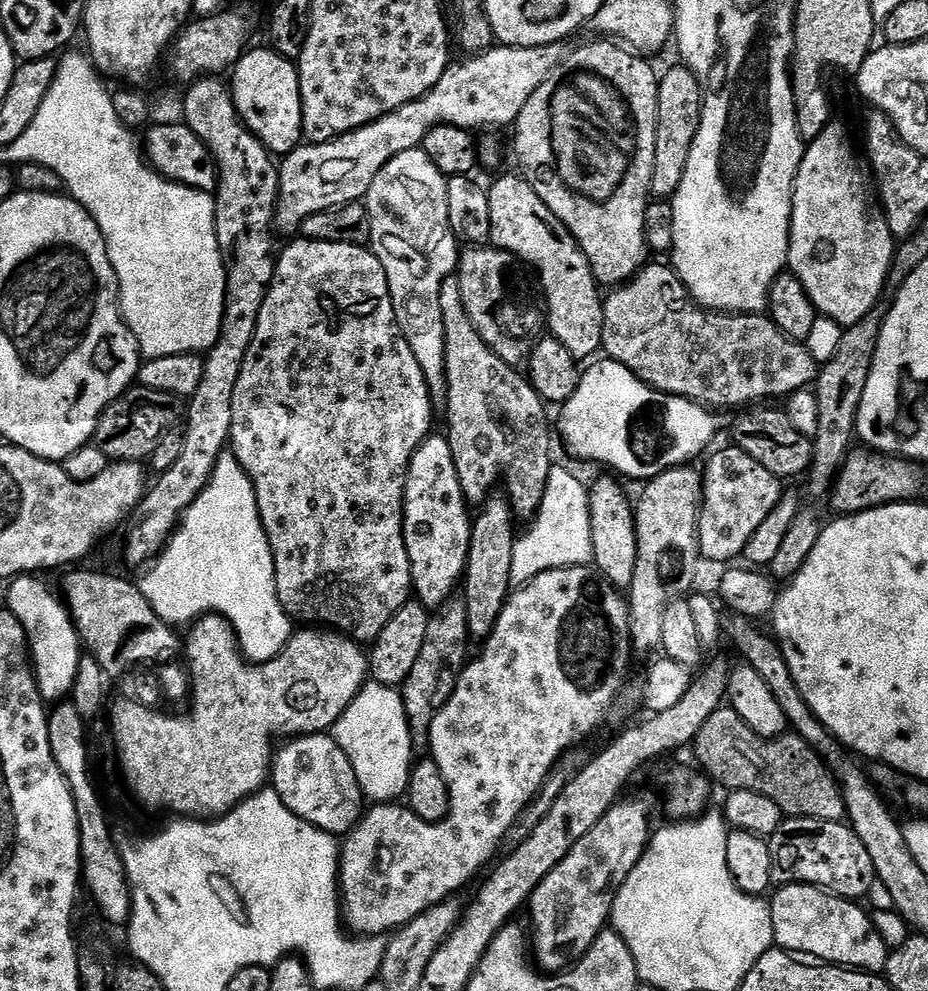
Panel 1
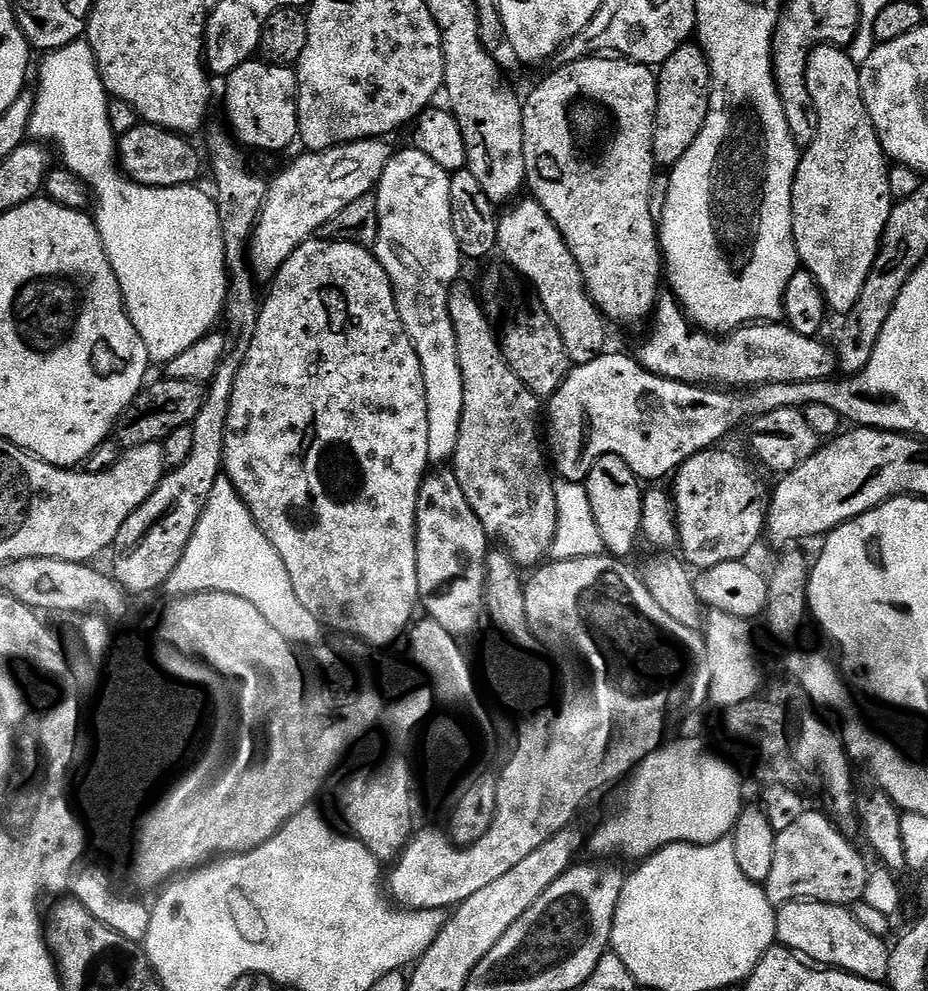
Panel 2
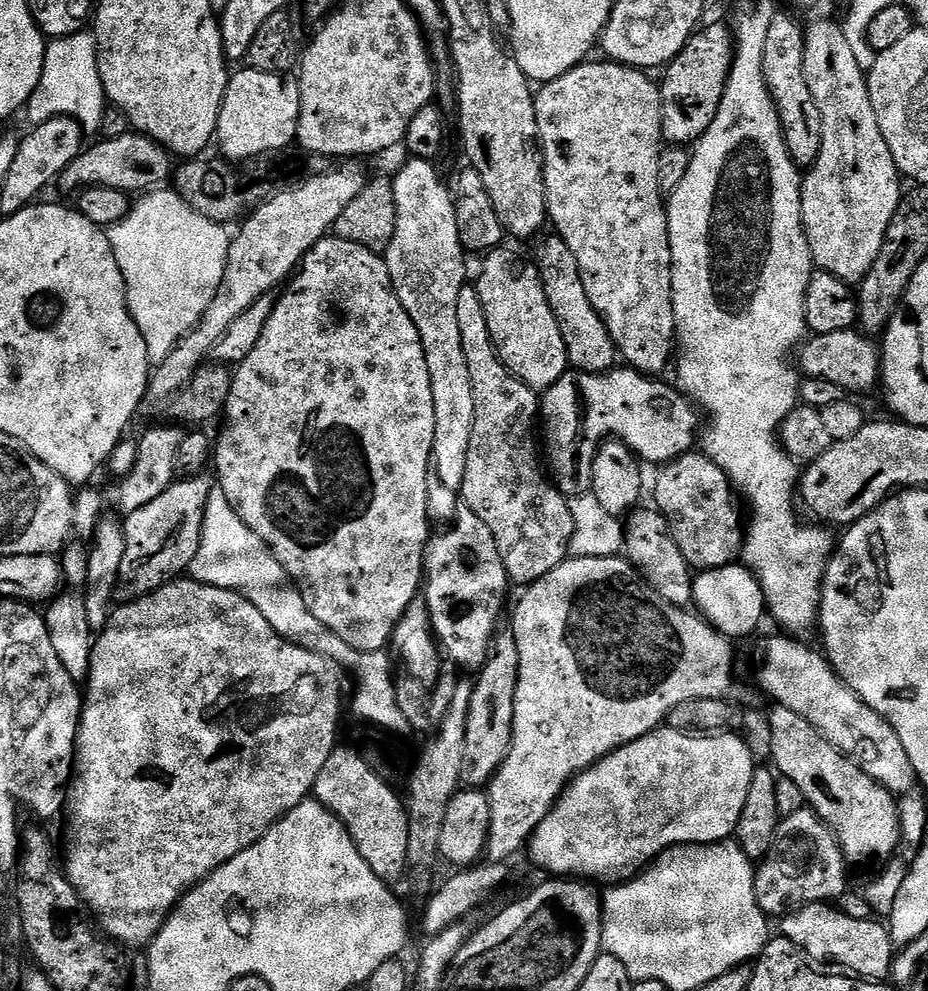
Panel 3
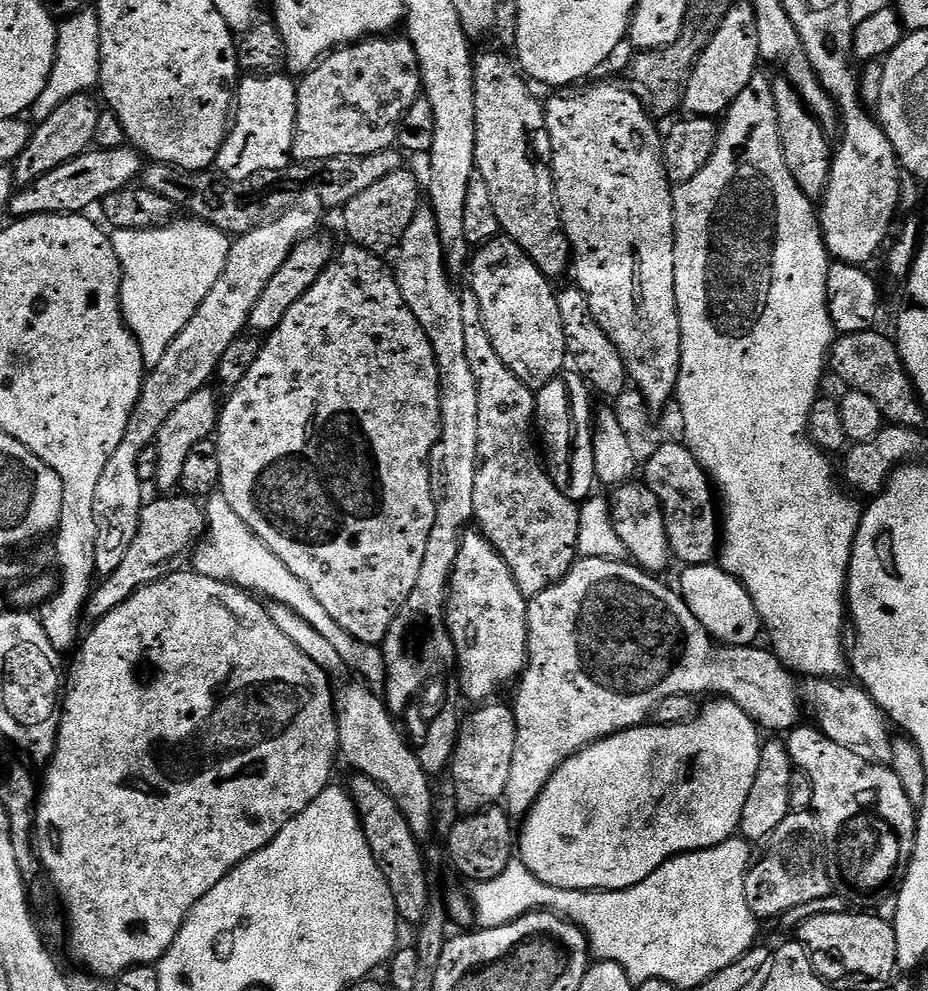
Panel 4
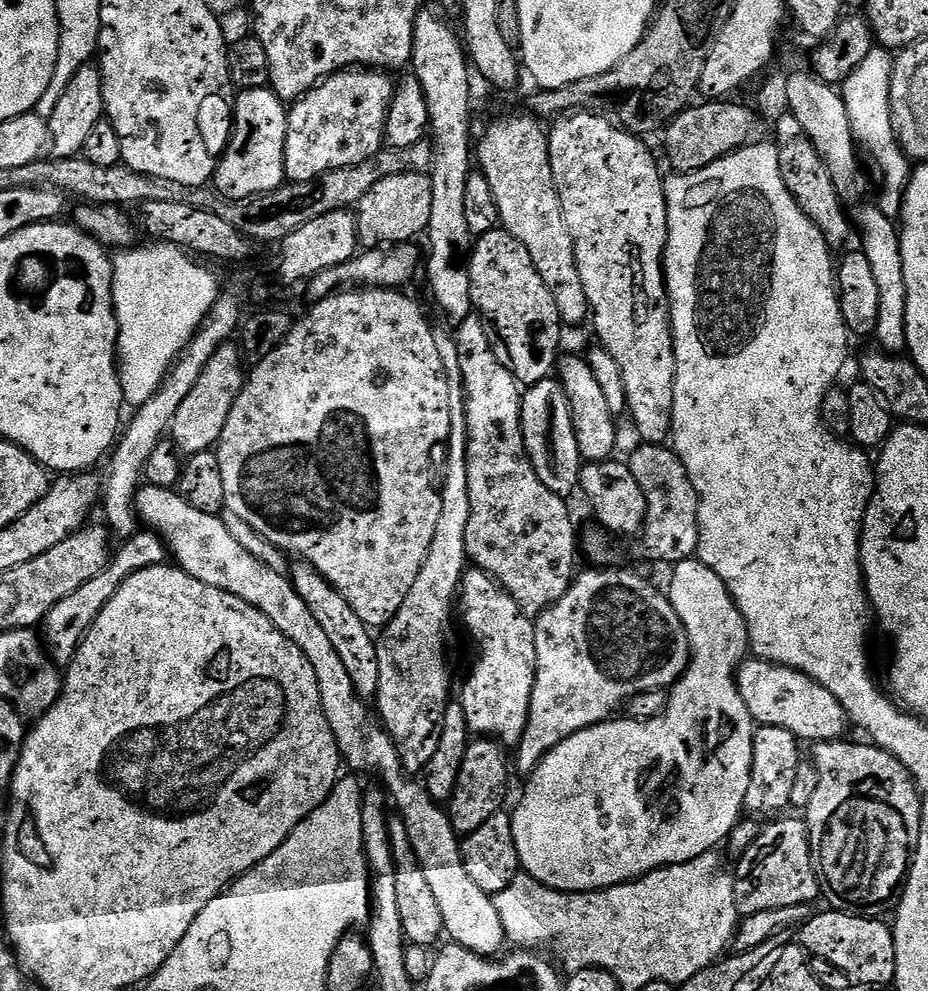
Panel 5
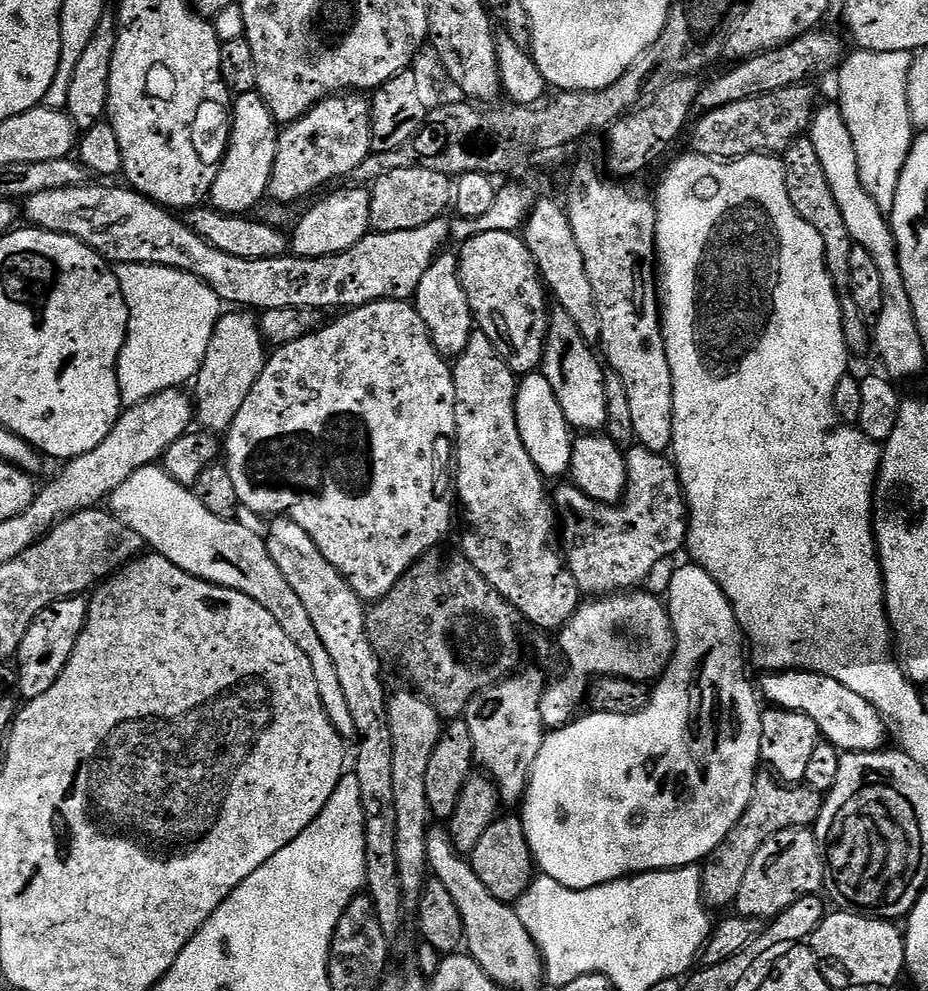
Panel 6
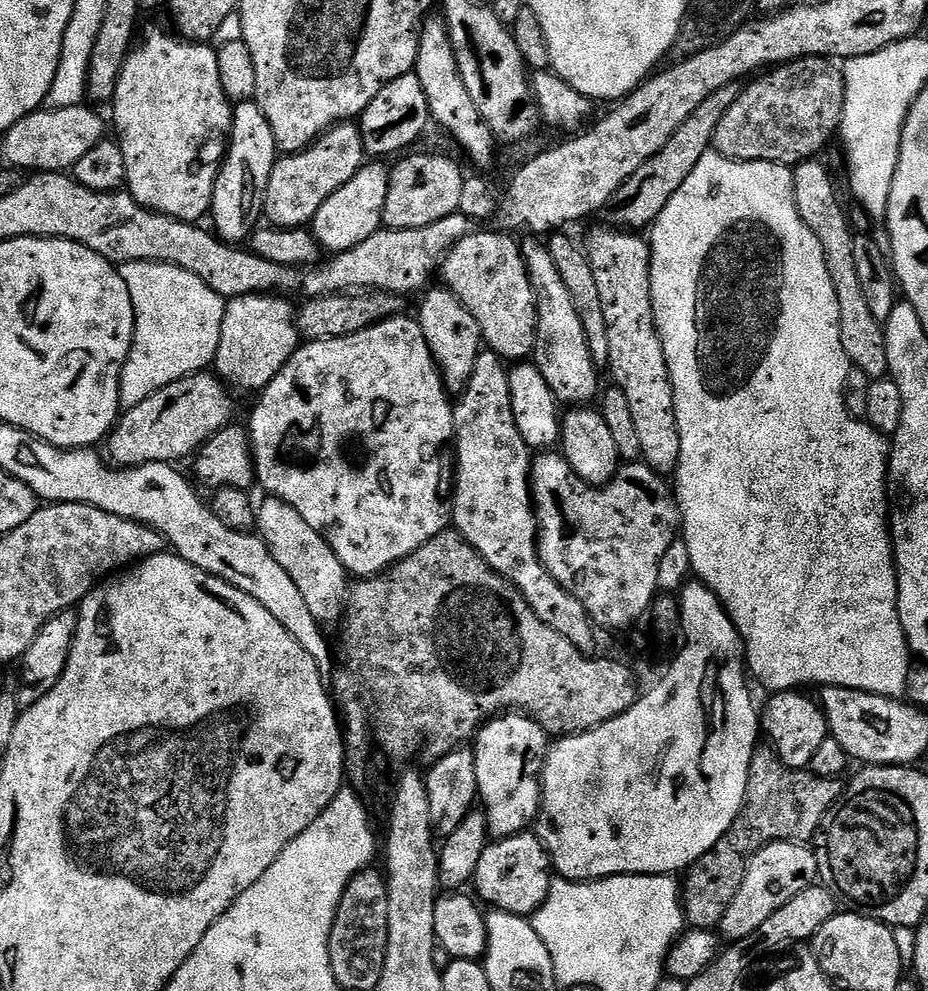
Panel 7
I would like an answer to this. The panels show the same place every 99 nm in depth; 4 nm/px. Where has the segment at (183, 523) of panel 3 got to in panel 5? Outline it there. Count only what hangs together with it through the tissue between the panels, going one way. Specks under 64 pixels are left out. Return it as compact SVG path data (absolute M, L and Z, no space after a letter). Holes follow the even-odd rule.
M151 530L137 531L136 535L123 541L115 549L110 563L102 571L94 574L94 578L90 578L90 582L86 582L86 586L78 586L78 590L74 590L74 594L70 594L70 598L62 598L62 602L58 602L58 606L51 608L44 616L42 640L52 663L57 666L71 664L78 646L84 641L85 634L90 630L90 626L94 626L98 614L102 614L106 602L110 602L110 598L114 598L114 594L122 586L122 582L126 582L126 578L130 578L138 570L146 570L150 566L165 563L169 556L168 545L165 544L164 539Z

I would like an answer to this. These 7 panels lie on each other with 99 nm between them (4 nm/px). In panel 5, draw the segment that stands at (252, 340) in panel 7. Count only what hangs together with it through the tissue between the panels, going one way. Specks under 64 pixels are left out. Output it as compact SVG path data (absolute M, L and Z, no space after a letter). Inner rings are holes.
M235 343L222 345L214 358L206 362L202 378L194 382L194 390L190 390L186 402L178 406L178 414L172 419L170 439L185 457L215 449L219 444L222 430L226 430L226 418L230 418L230 410L244 388L245 379L246 361Z

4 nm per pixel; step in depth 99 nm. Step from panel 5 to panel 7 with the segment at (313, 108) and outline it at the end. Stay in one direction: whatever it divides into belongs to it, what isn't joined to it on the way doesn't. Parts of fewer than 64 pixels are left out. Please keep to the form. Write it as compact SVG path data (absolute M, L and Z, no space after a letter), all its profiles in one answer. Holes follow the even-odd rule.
M352 122L332 125L317 136L314 143L300 152L284 154L270 170L270 178L262 193L262 216L273 228L303 228L311 225L322 202L334 194L366 163L366 153L359 127Z

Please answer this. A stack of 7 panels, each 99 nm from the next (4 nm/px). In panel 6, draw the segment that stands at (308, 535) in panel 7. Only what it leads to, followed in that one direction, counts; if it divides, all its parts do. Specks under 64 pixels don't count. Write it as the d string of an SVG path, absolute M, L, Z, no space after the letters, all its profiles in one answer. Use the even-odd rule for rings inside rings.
M276 518L269 523L266 537L268 553L274 558L274 566L282 570L282 578L290 582L290 590L298 594L302 606L310 622L314 622L314 630L318 630L318 638L322 638L322 646L330 653L334 661L334 671L338 674L338 682L342 682L342 695L346 698L346 706L350 706L350 718L354 718L355 739L360 740L356 748L356 765L354 771L358 778L358 787L362 789L362 818L366 826L366 878L364 888L374 906L374 914L378 918L378 926L382 926L385 936L392 938L400 928L400 919L404 916L406 905L404 893L400 886L398 874L398 844L396 842L396 811L394 810L394 746L390 738L390 718L388 717L389 693L384 692L384 684L380 681L382 662L376 655L374 646L366 630L366 604L346 582L346 578L330 562L326 562L326 554L314 546L314 542L302 531L293 520Z

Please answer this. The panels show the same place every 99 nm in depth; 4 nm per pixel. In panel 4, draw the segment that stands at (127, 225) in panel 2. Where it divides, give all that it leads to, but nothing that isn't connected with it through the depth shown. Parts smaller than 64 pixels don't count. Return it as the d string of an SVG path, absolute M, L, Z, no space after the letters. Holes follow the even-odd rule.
M81 10L67 17L56 29L56 61L50 70L46 90L38 94L38 102L30 109L33 121L50 118L62 102L91 93L100 83L100 17L92 10ZM183 219L165 228L111 233L114 254L118 254L120 263L120 312L149 369L158 366L166 346L194 318L194 310L202 306L202 298L218 282L218 274L222 274L230 254L232 240L228 233L202 220Z

